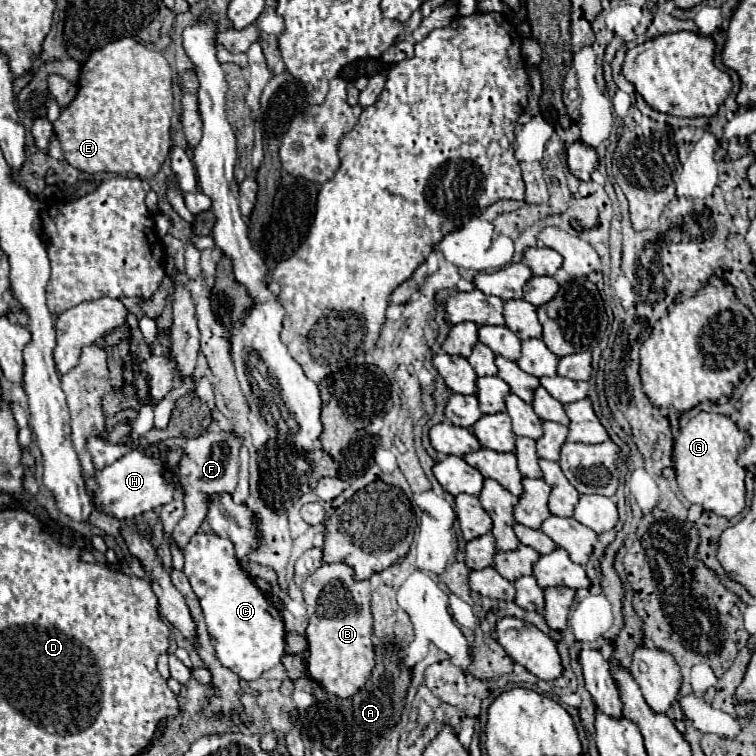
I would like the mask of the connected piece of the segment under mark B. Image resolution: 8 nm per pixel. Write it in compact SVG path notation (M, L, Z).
M321 564L305 582L303 582L303 598L307 606L307 676L319 682L327 694L335 698L351 698L355 696L371 676L371 668L375 666L375 648L373 648L373 614L369 608L371 590L369 580L355 582L353 570L345 564Z

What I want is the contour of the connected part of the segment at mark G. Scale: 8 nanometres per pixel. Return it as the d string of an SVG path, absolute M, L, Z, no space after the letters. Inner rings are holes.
M701 412L697 414L677 436L675 448L673 448L673 462L675 462L675 478L677 478L677 488L683 494L683 498L689 504L699 504L703 510L711 510L719 516L731 518L737 516L745 508L745 470L737 464L739 454L747 448L747 434L739 430L731 418L721 416L721 414L709 414Z

